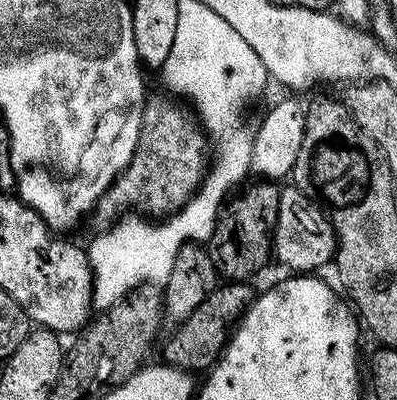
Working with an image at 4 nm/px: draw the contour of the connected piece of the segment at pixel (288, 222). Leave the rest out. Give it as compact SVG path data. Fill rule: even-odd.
M283 187L280 191L280 214L274 227L272 256L284 267L291 268L291 273L314 274L319 271L321 264L329 265L334 259L334 227L330 224L329 215L321 207L318 209L306 197L309 195L305 191L290 188Z

